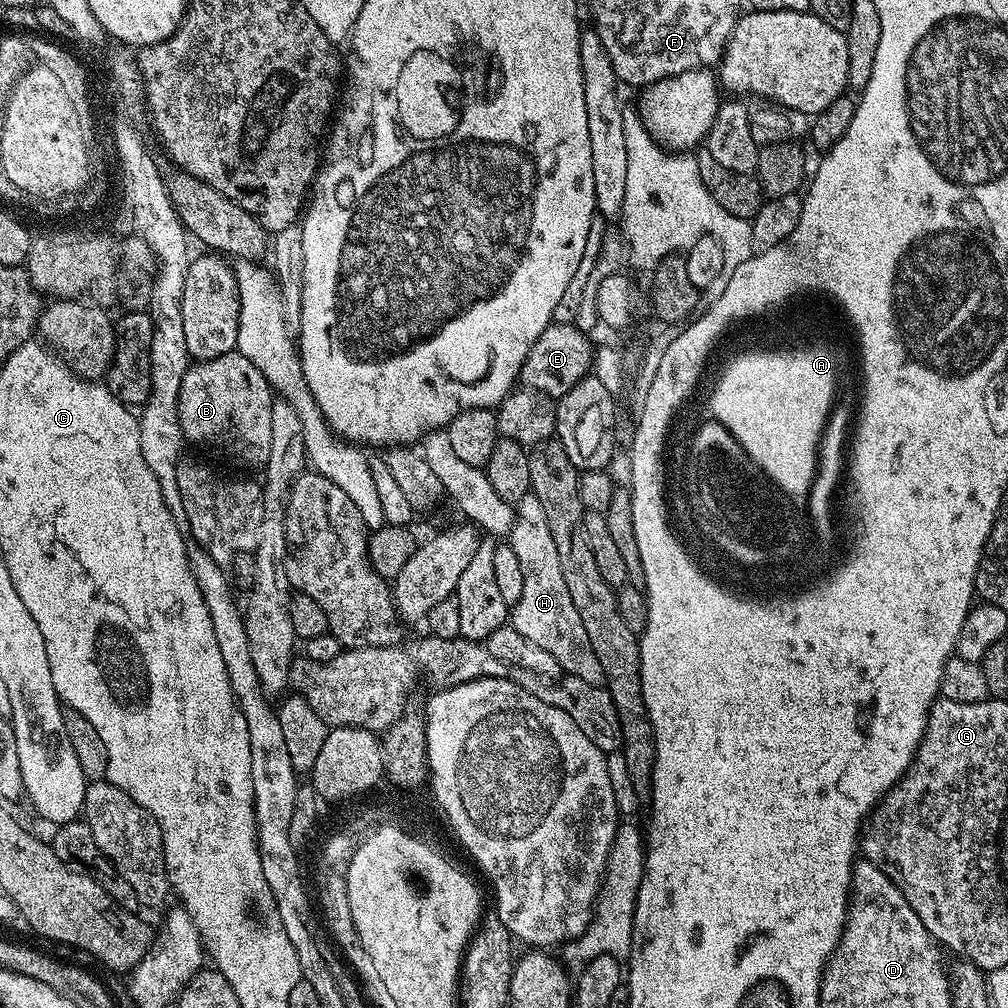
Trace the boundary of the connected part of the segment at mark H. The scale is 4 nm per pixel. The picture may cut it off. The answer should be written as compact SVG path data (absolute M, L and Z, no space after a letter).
M539 510L520 512L512 524L510 543L518 562L522 562L522 598L510 608L510 623L522 638L530 638L534 646L547 650L558 661L561 673L582 678L582 682L604 684L604 671L586 638L586 629L582 627L582 618L574 601L570 599L570 590L566 590L566 578L562 578L562 562L558 562L558 550L554 538L550 538L550 526L546 514Z

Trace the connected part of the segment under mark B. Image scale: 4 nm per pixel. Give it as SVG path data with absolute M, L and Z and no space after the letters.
M228 352L213 360L193 363L182 378L182 390L178 398L178 418L184 431L184 439L189 445L201 444L213 448L220 456L241 464L244 468L256 468L267 464L270 454L270 410L274 393L271 386L262 378L258 366L250 358L239 352Z

